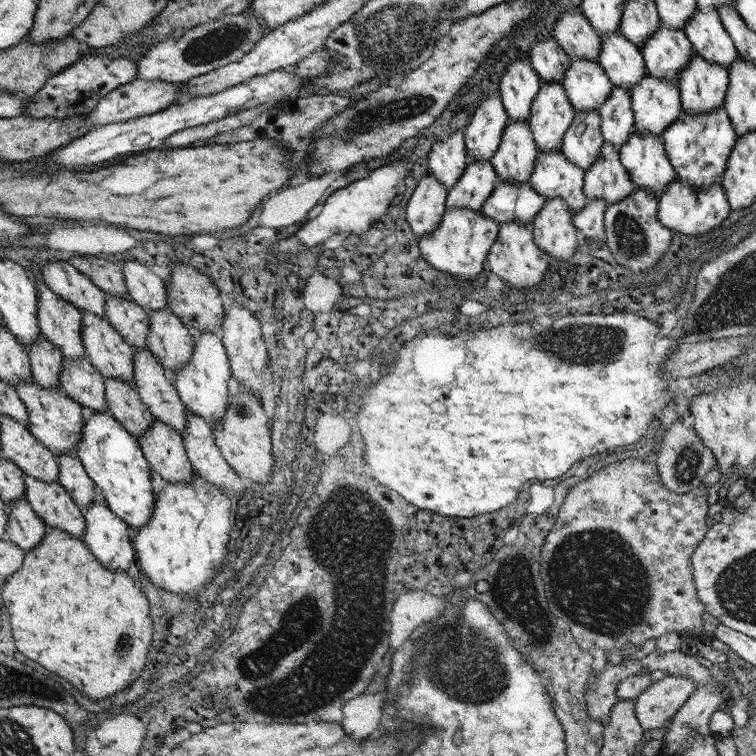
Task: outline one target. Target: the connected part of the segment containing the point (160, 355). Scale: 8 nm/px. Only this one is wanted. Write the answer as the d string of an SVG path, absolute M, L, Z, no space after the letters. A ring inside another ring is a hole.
M151 310L149 314L149 336L147 350L159 360L163 372L173 378L181 366L185 366L193 356L193 338L187 332L187 326L169 310Z

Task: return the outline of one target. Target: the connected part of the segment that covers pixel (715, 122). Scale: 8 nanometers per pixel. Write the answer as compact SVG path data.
M723 106L715 112L703 114L689 114L683 110L677 122L671 124L659 138L665 144L665 152L677 172L677 178L687 180L689 188L707 188L719 182L737 142L735 128Z

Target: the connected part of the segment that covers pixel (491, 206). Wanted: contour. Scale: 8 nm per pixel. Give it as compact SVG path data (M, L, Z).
M495 182L495 190L487 198L481 212L495 220L495 224L521 222L531 226L545 204L545 196L537 194L529 182Z

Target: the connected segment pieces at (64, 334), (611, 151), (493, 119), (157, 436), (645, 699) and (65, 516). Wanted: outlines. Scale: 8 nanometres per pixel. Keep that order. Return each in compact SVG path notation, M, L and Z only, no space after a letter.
M43 282L37 286L39 294L39 330L41 336L49 342L53 342L65 358L83 358L85 346L83 346L83 312L77 310L67 300L59 298L51 288L47 288Z
M603 142L597 160L585 172L585 188L587 200L603 200L607 204L615 204L627 200L635 190L627 170L621 166L619 152L613 144Z
M493 94L475 108L471 122L465 132L465 146L467 146L467 162L469 160L491 160L499 150L503 130L509 124L509 116L505 112L503 100L499 94Z
M153 420L151 428L139 436L139 444L151 462L151 470L167 484L189 484L195 474L179 432Z
M665 674L659 682L651 684L635 698L635 718L643 730L661 728L669 724L675 712L689 700L695 690L695 682L687 676Z
M25 476L25 500L45 522L47 530L63 530L75 538L85 534L85 516L83 510L73 502L71 494L59 484L41 482L33 476Z

